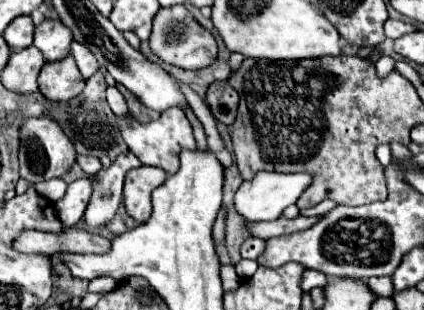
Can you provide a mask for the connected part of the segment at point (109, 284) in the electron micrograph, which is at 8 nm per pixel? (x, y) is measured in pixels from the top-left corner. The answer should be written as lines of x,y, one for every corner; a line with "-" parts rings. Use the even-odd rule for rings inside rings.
97,278
89,282
89,292
111,292
117,286
117,282
113,278

